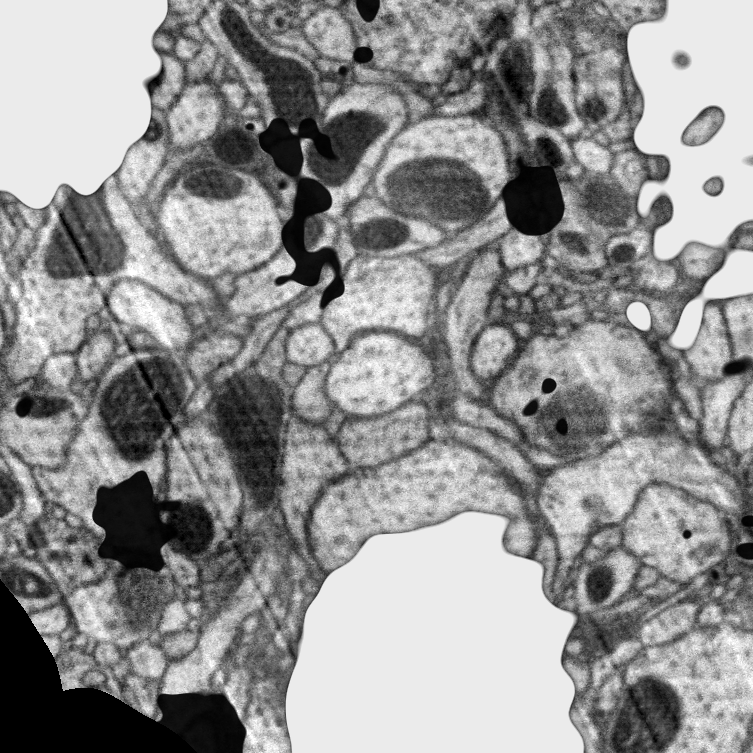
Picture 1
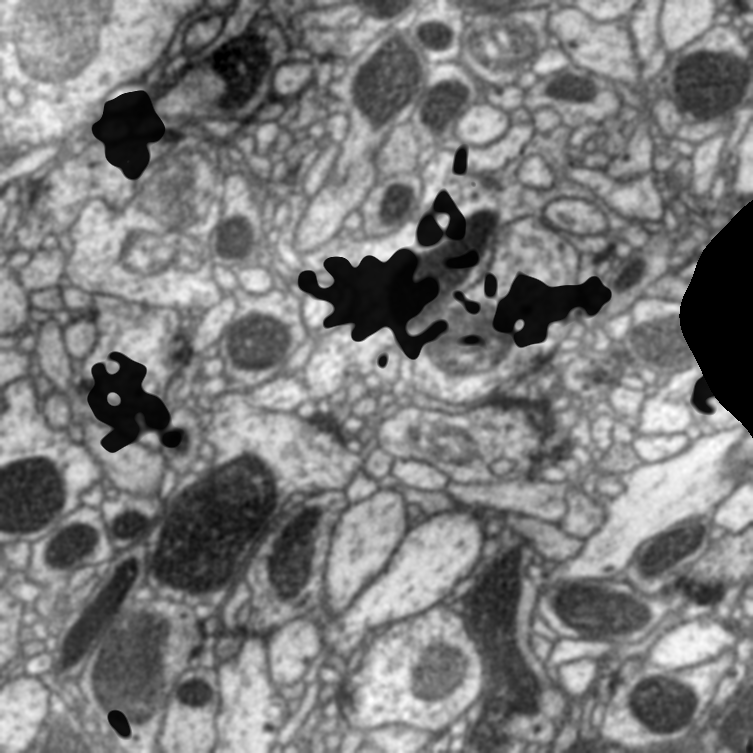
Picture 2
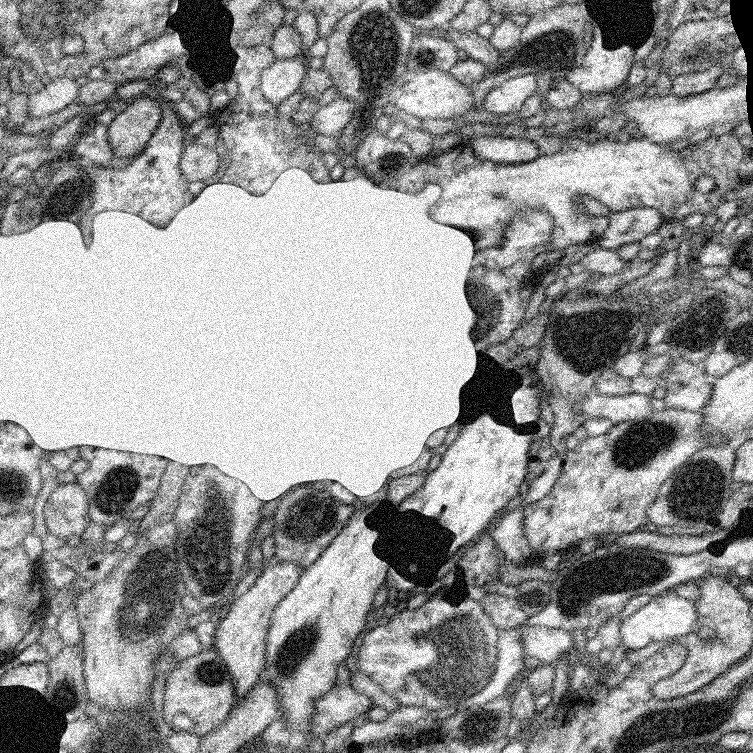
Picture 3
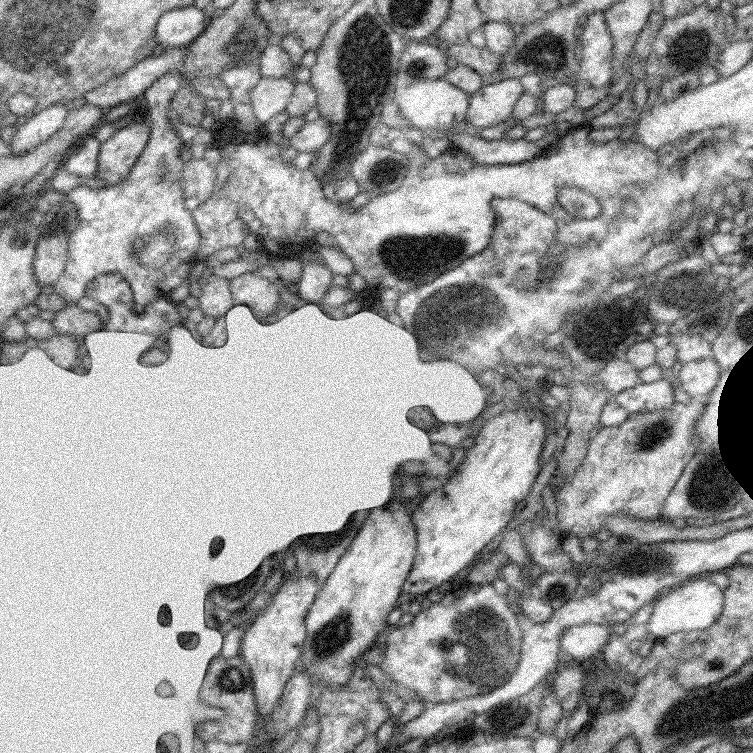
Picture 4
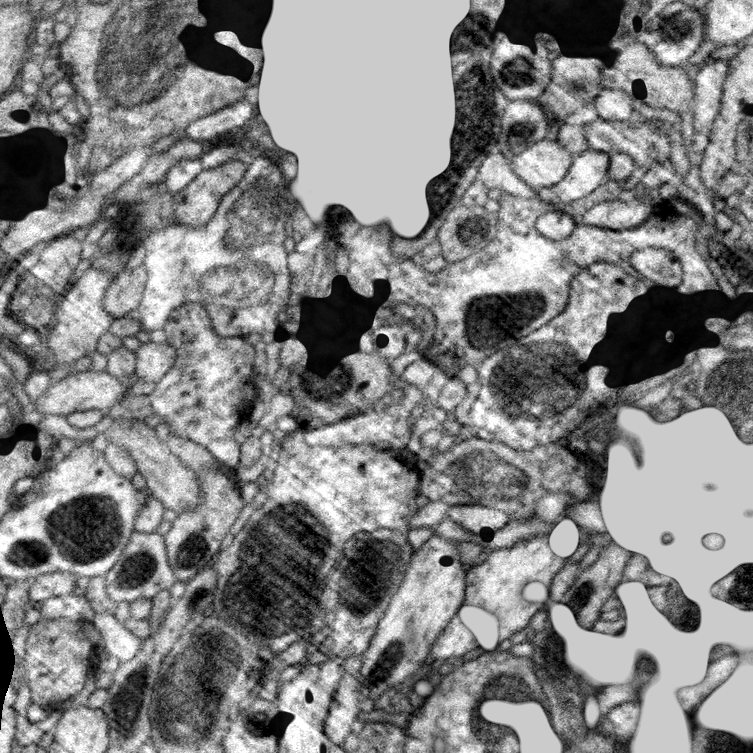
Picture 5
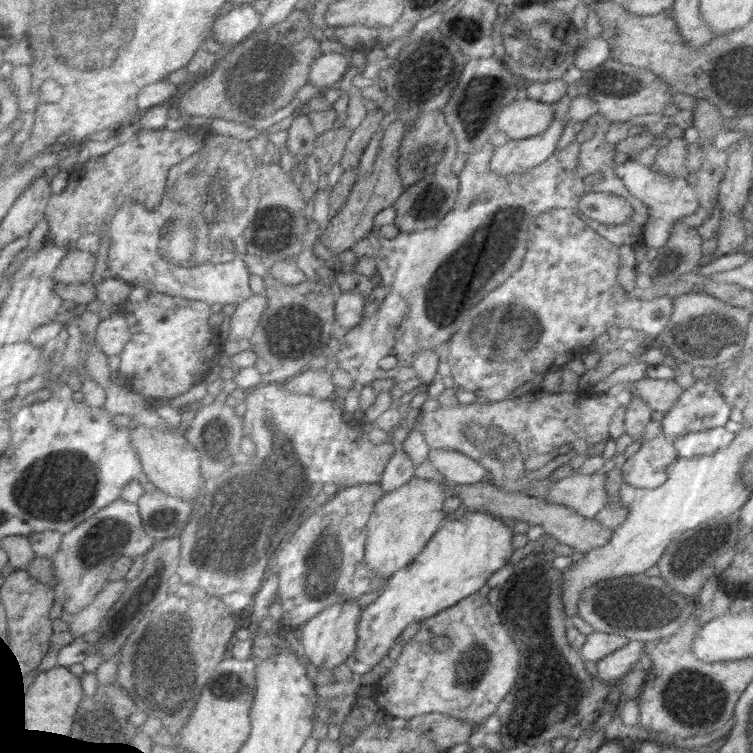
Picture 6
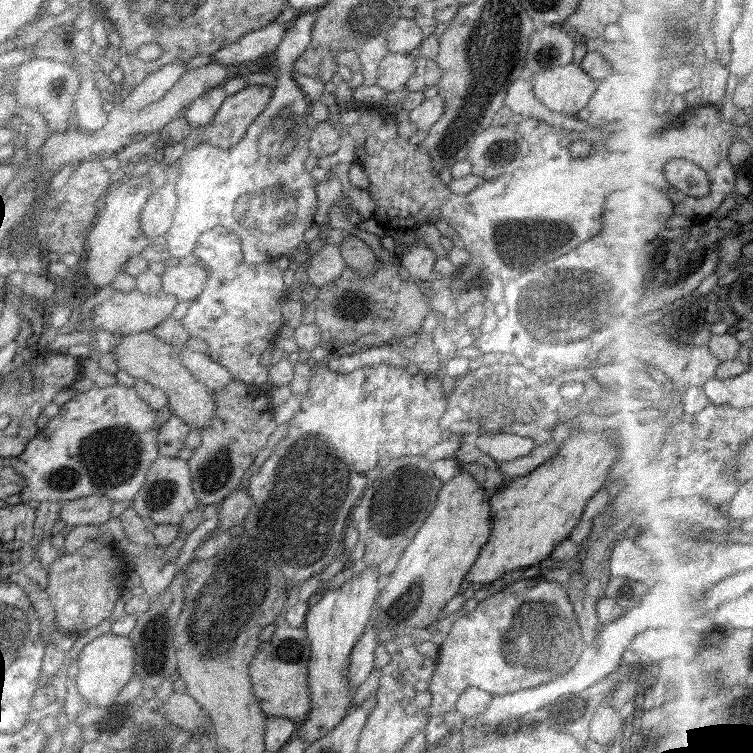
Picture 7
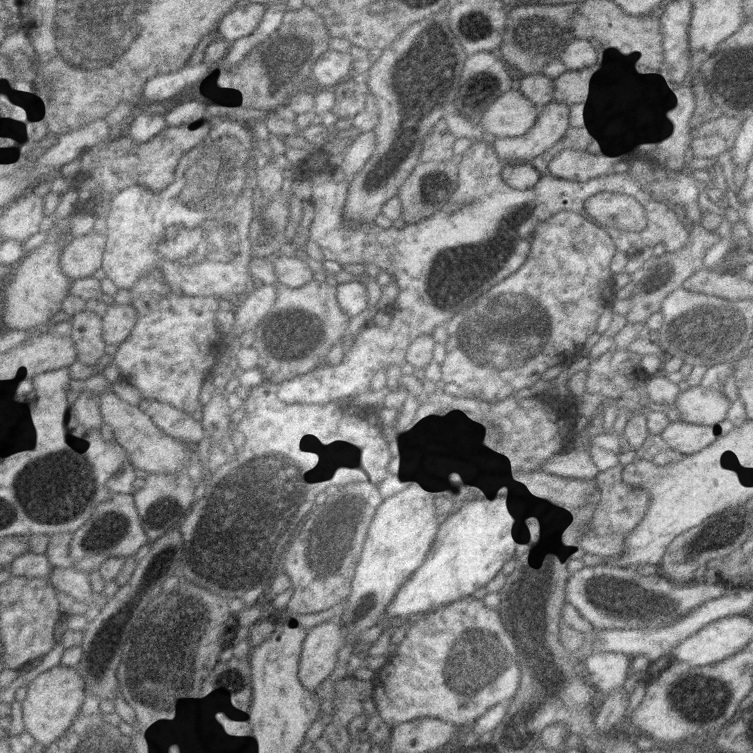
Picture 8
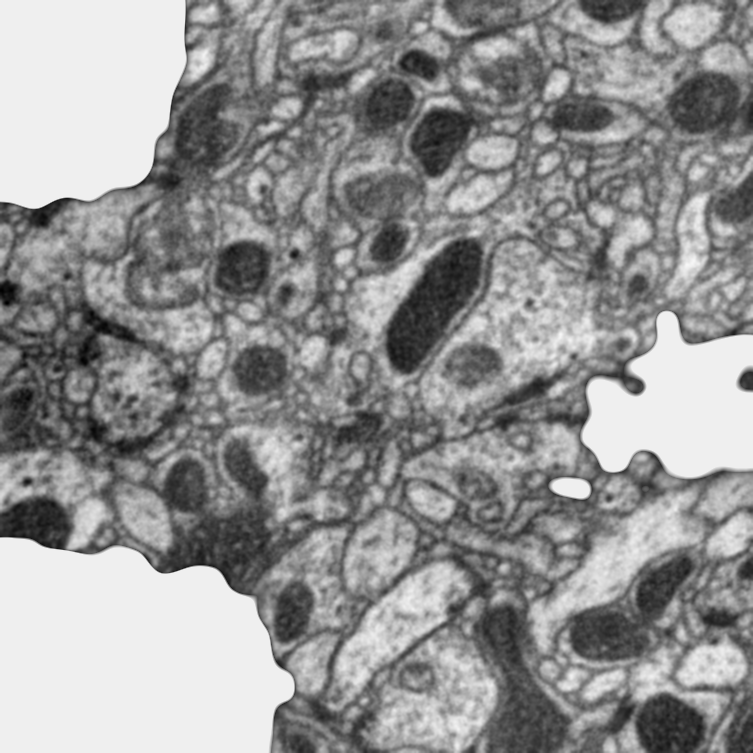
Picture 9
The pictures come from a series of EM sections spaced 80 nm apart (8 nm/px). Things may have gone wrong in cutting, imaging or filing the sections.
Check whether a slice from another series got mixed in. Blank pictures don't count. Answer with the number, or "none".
1

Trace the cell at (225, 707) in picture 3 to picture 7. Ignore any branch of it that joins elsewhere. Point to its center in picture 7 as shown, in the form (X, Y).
(279, 675)

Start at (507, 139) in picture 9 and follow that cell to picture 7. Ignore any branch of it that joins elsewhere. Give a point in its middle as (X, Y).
(568, 89)

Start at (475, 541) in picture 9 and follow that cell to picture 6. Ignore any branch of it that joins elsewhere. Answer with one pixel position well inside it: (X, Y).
(582, 534)

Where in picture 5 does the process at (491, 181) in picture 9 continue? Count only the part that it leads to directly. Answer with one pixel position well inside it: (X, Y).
(588, 170)

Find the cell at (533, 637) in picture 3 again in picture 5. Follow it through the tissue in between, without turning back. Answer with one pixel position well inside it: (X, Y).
(630, 720)

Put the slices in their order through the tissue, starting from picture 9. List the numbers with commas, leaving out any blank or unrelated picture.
9, 6, 2, 8, 5, 7, 4, 3

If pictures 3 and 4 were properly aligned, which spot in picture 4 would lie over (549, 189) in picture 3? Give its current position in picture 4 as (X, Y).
(543, 192)

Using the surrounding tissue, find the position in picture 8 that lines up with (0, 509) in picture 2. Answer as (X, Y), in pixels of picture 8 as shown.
(34, 500)

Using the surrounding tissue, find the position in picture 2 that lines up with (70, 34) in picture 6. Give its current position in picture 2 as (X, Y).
(34, 43)

